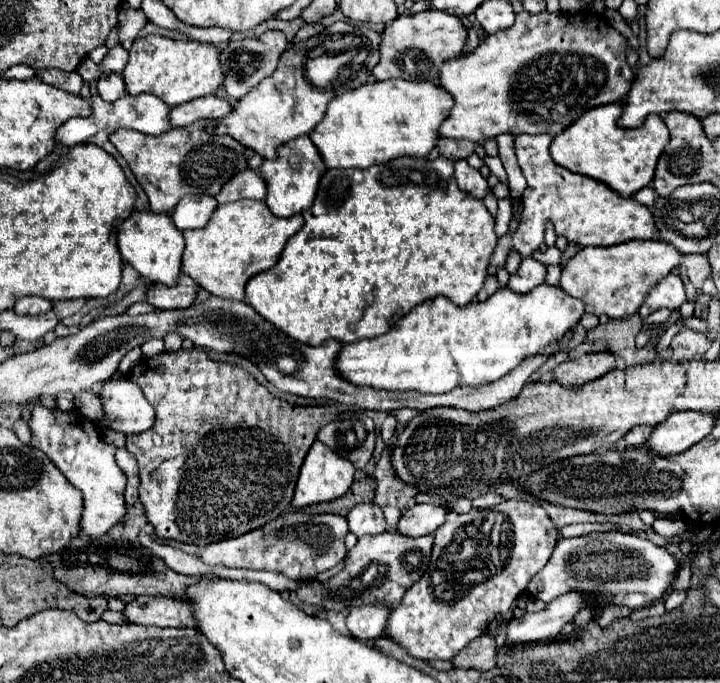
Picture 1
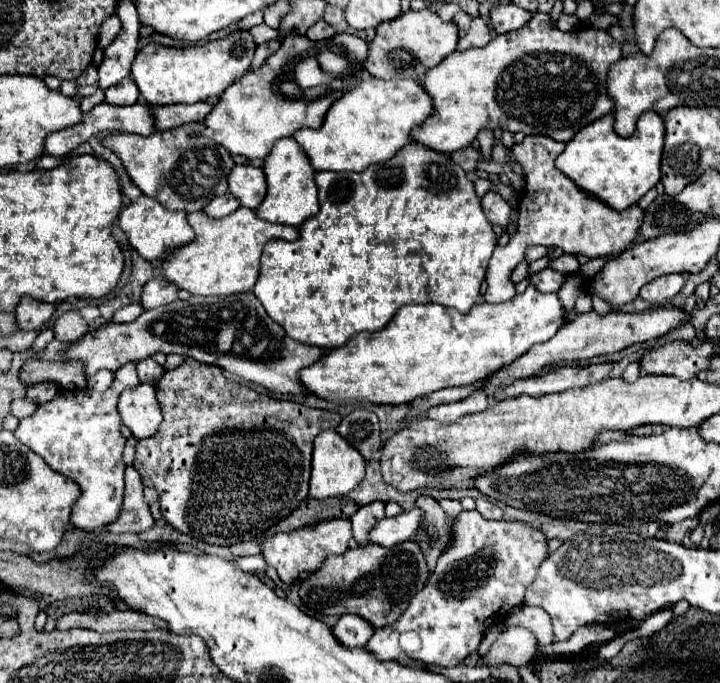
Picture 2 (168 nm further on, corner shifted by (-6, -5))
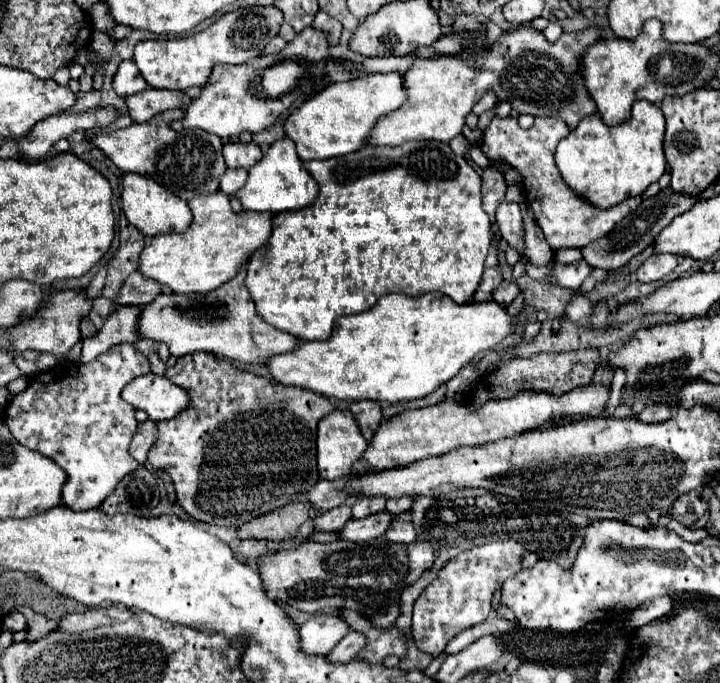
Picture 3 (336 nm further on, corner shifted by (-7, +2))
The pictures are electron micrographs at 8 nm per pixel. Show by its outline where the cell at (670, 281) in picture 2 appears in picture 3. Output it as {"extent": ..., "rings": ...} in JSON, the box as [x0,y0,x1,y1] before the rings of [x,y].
{"extent":[634,254,678,282],"rings":[[[654,254],[648,260],[644,260],[634,274],[638,282],[654,282],[670,274],[676,264],[678,264],[678,258],[672,254]]]}

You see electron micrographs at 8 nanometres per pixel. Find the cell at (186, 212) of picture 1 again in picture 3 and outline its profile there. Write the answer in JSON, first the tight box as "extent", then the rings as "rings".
{"extent":[220,170,248,196],"rings":[[[226,170],[220,178],[220,190],[232,196],[236,190],[244,186],[246,178],[248,178],[248,170]]]}

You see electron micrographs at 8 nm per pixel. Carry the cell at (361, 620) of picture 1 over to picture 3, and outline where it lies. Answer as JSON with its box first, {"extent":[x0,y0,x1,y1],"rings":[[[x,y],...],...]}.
{"extent":[300,614,348,654],"rings":[[[336,614],[314,616],[300,626],[300,648],[306,654],[328,654],[344,636],[348,634],[348,624]]]}

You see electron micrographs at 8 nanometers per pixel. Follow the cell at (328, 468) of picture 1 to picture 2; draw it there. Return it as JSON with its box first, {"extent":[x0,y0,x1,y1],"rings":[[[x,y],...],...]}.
{"extent":[309,431,365,499],"rings":[[[337,431],[319,433],[315,439],[315,455],[311,461],[311,481],[309,481],[309,497],[315,499],[329,499],[329,497],[343,497],[353,491],[359,481],[365,477],[365,461]]]}

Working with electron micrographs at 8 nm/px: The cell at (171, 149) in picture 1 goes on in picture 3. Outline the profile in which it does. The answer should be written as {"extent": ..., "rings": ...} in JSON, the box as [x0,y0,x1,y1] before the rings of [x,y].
{"extent":[92,110,226,200],"rings":[[[166,110],[148,122],[134,122],[112,134],[98,134],[92,138],[92,144],[98,146],[122,172],[150,176],[184,200],[200,194],[212,194],[218,190],[220,176],[226,172],[222,142],[218,136],[206,134],[204,130],[172,130],[170,122],[180,118],[182,110]]]}

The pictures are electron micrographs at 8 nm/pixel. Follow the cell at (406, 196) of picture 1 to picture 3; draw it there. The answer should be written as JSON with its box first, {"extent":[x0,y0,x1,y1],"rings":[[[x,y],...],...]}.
{"extent":[246,140,492,340],"rings":[[[428,140],[428,142],[404,142],[400,146],[364,146],[364,150],[356,150],[356,154],[346,154],[344,158],[328,158],[328,162],[306,162],[304,168],[308,174],[312,174],[312,178],[318,184],[316,200],[302,210],[276,214],[272,220],[272,234],[268,238],[268,244],[256,250],[246,262],[246,270],[248,270],[246,288],[252,294],[260,318],[296,336],[298,340],[326,340],[330,338],[330,330],[338,316],[370,310],[380,296],[390,292],[398,292],[398,294],[402,292],[410,296],[420,296],[426,292],[442,292],[458,304],[466,304],[468,300],[472,300],[472,294],[476,292],[484,272],[484,258],[488,254],[492,226],[488,214],[482,210],[480,176],[464,160],[464,156],[460,156],[458,160],[458,156],[450,150],[446,142]]]}

